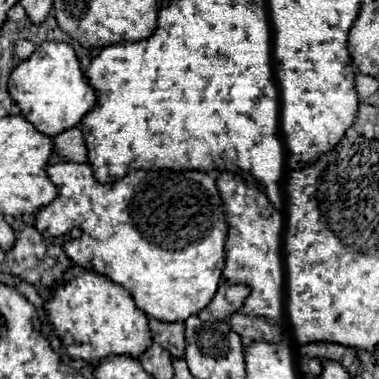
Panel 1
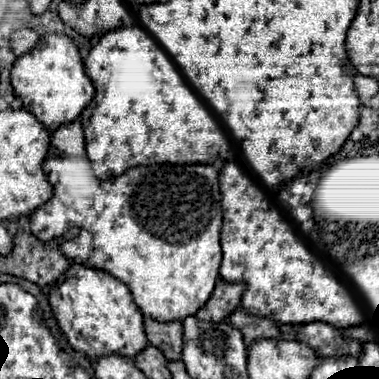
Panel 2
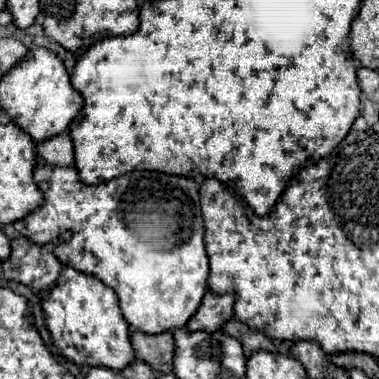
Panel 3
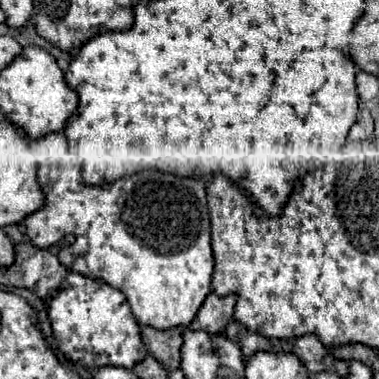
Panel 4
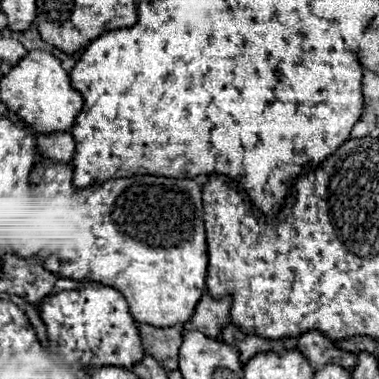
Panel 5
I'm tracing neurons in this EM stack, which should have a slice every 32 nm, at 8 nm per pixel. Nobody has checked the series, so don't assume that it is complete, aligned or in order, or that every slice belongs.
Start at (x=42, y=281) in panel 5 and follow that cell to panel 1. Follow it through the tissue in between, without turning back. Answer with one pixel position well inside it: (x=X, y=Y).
(x=41, y=261)

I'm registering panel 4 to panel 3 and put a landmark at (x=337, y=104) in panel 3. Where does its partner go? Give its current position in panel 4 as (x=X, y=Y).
(x=335, y=110)

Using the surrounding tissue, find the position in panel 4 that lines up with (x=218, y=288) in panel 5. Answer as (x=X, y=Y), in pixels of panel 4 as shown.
(x=222, y=289)

